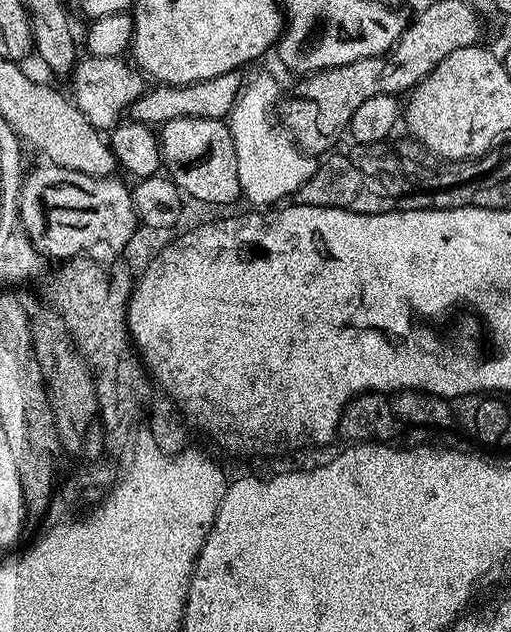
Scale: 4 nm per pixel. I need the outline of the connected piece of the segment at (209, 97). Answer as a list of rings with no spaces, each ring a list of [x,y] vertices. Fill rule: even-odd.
[[[240,72],[215,75],[215,79],[203,79],[190,85],[163,85],[154,84],[139,99],[130,105],[127,113],[130,118],[150,127],[160,127],[171,119],[194,117],[195,119],[215,119],[216,121],[228,118],[237,102],[237,97],[243,88],[243,77]]]

